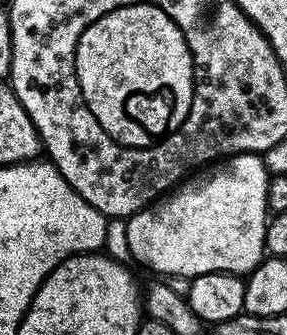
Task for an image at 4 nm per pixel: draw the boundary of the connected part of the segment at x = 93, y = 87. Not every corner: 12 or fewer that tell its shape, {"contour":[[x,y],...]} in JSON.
{"contour":[[180,33],[82,37],[81,95],[114,141],[176,133],[195,94]]}

